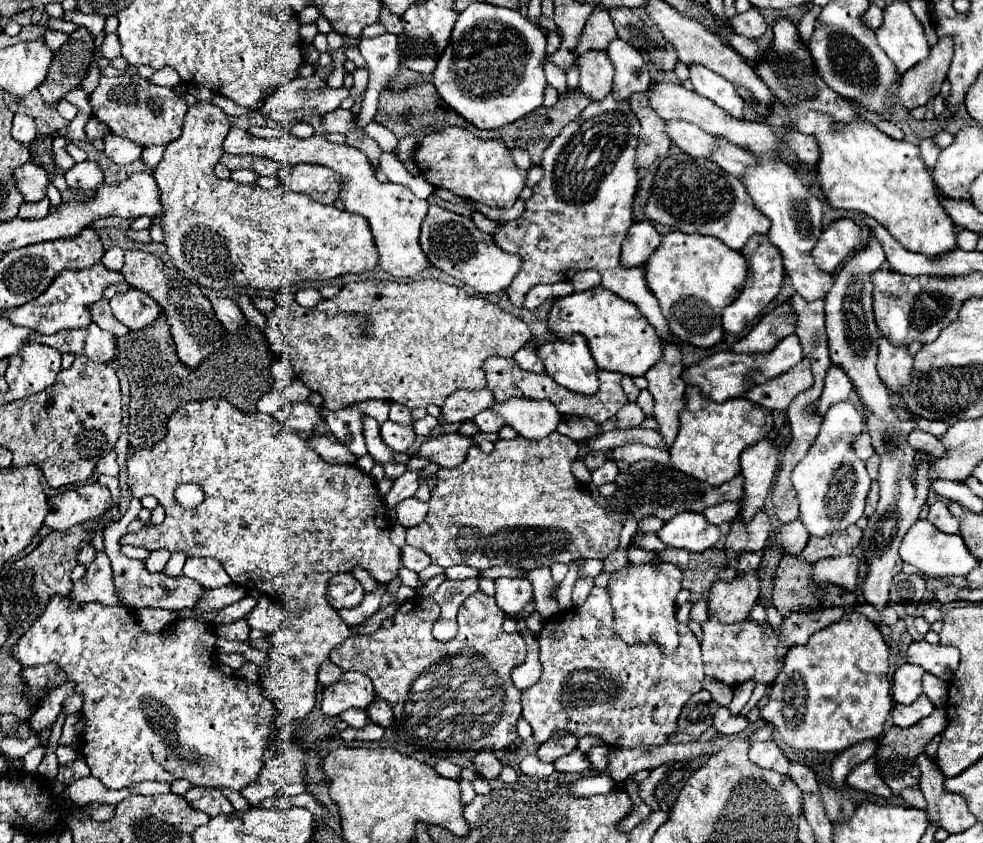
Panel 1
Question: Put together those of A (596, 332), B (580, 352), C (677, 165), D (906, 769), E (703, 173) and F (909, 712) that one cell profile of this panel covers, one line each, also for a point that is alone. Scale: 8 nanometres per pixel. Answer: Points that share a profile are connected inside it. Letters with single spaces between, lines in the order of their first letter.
A
B
C E
D
F

